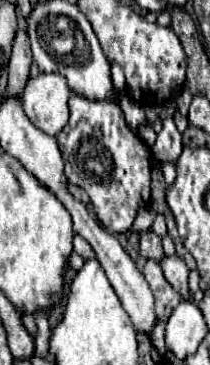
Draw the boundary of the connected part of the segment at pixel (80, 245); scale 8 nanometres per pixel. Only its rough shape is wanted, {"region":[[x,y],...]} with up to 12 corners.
{"region":[[79,234],[73,236],[73,250],[81,258],[93,258],[91,248]]}

